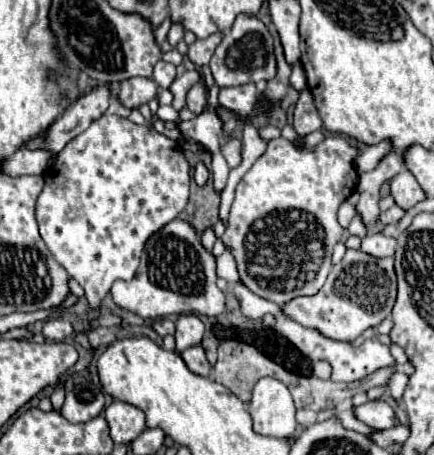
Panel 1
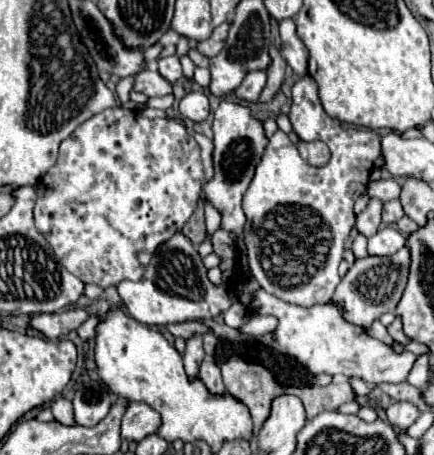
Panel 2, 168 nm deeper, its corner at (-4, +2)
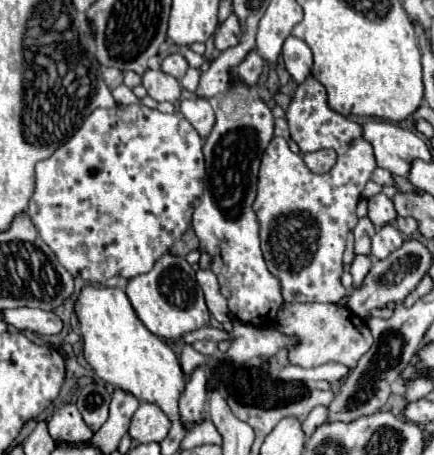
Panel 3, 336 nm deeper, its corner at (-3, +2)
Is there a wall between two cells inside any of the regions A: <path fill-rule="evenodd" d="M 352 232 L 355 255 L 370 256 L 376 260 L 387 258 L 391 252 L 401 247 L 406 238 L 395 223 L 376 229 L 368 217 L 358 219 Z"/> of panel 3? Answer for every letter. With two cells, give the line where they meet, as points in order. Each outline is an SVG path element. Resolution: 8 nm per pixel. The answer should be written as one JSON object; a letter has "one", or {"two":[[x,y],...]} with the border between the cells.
{"A":{"two":[[376,229],[371,239],[371,257]]}}

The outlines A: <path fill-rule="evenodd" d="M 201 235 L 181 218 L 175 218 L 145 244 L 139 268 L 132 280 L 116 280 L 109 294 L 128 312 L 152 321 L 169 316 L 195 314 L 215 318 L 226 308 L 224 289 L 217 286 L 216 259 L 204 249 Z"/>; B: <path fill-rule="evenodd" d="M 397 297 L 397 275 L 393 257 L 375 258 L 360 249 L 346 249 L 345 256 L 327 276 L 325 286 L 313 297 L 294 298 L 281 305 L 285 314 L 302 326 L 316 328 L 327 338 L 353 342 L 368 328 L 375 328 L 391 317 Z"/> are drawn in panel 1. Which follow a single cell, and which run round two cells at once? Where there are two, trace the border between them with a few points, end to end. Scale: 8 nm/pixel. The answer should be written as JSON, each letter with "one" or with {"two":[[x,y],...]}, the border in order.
{"A":"one","B":"one"}

